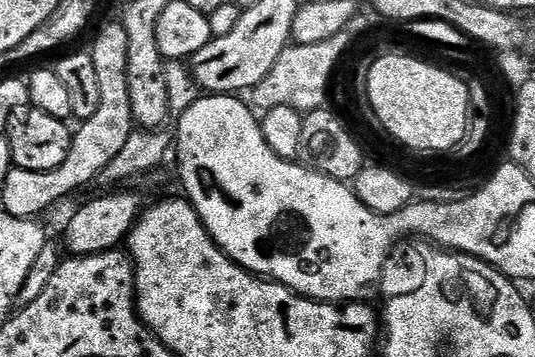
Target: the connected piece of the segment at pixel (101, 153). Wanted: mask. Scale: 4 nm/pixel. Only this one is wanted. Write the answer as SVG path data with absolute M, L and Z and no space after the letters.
M121 21L110 22L94 38L94 47L89 47L88 53L92 56L92 64L96 64L96 77L100 80L100 108L96 108L96 116L85 119L79 130L73 131L70 139L70 151L68 160L60 164L60 168L48 172L32 172L31 170L18 170L16 174L16 186L18 182L18 207L16 213L20 218L37 219L37 214L45 212L49 206L57 204L61 198L82 190L90 181L99 179L100 174L108 164L112 163L117 155L124 149L131 133L136 129L136 123L132 116L132 104L128 96L128 32L124 32Z

